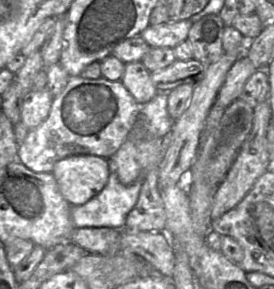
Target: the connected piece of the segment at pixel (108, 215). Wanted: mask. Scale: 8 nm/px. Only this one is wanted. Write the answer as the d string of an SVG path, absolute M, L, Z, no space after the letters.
M111 171L105 187L96 196L82 205L71 206L73 225L125 229L127 215L136 205L140 189L141 180L124 185Z

